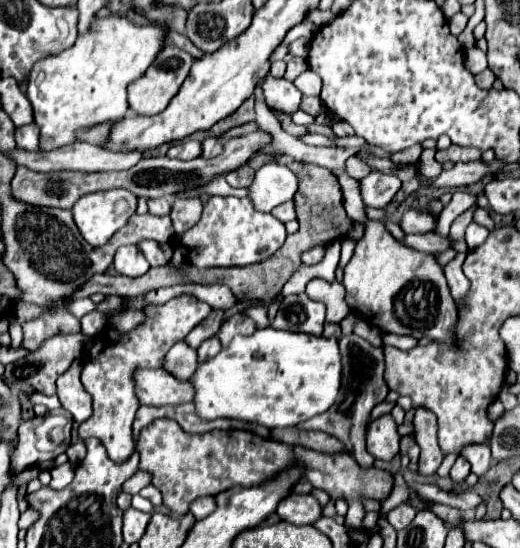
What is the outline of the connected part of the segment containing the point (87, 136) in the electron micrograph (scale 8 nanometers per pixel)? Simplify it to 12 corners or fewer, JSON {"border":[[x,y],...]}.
{"border":[[110,124],[80,130],[80,142],[102,144]]}

